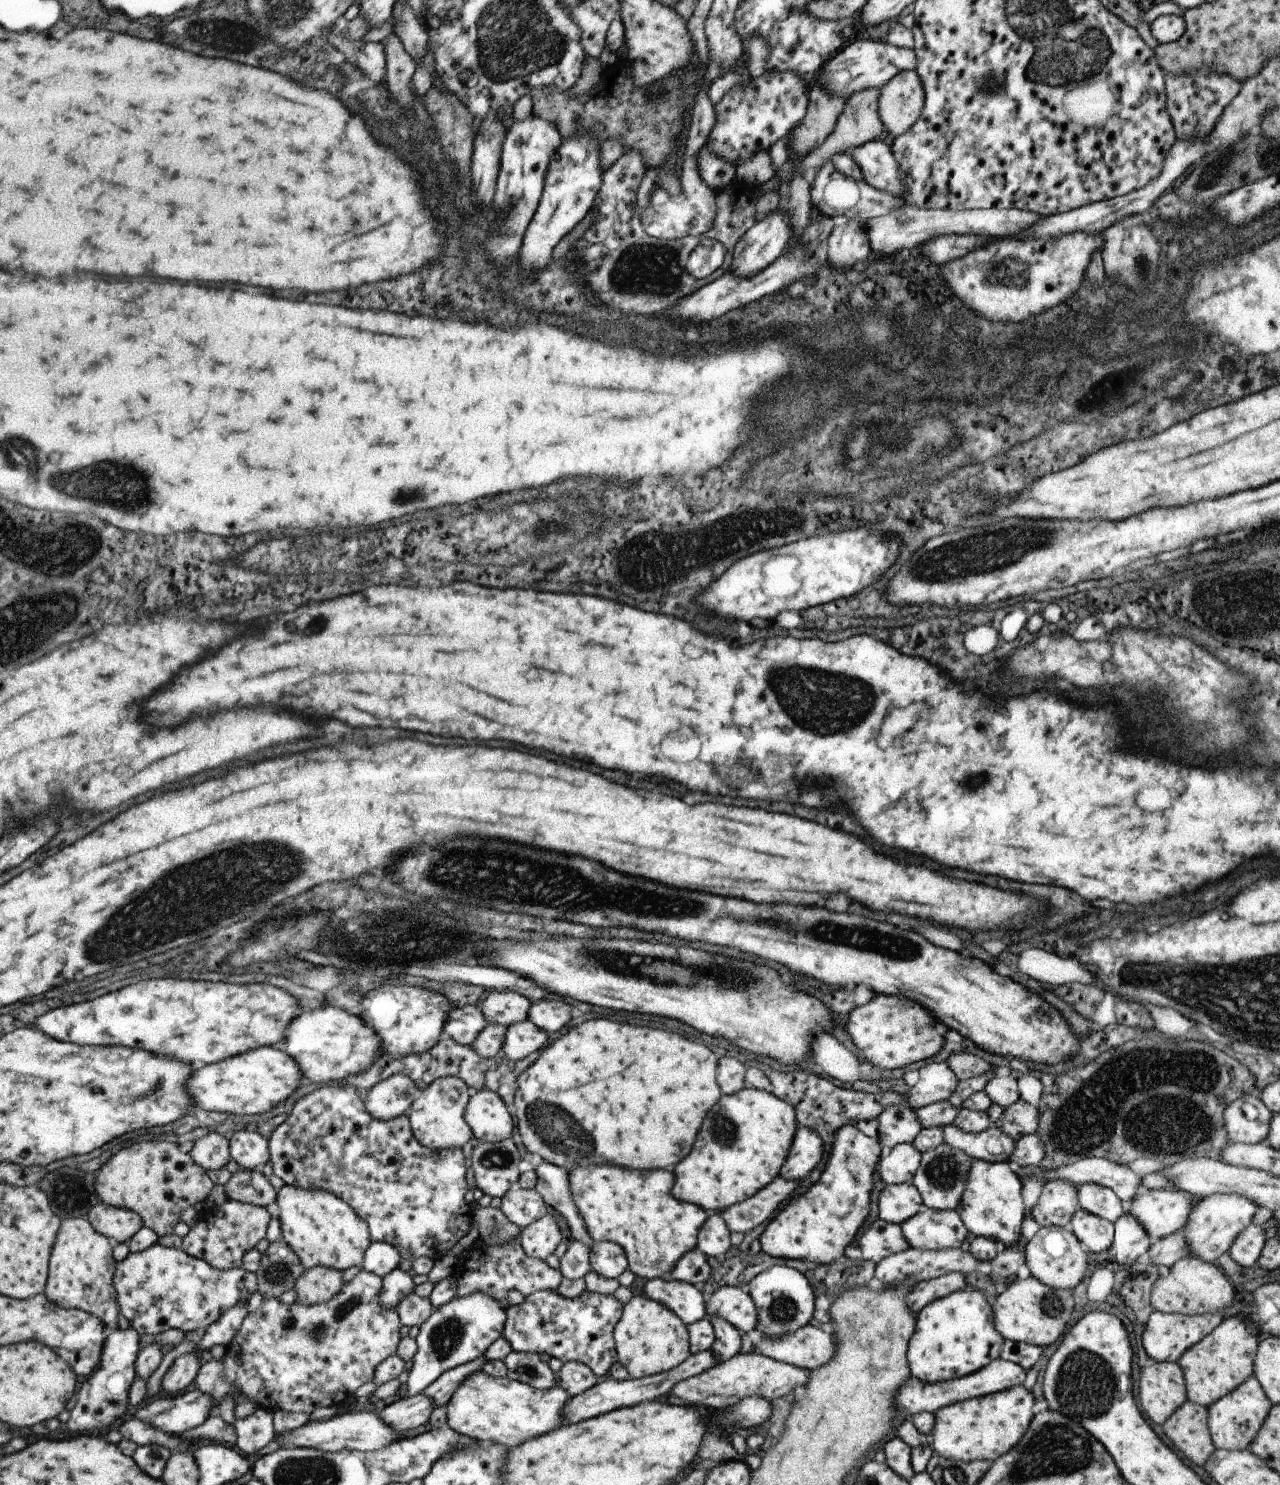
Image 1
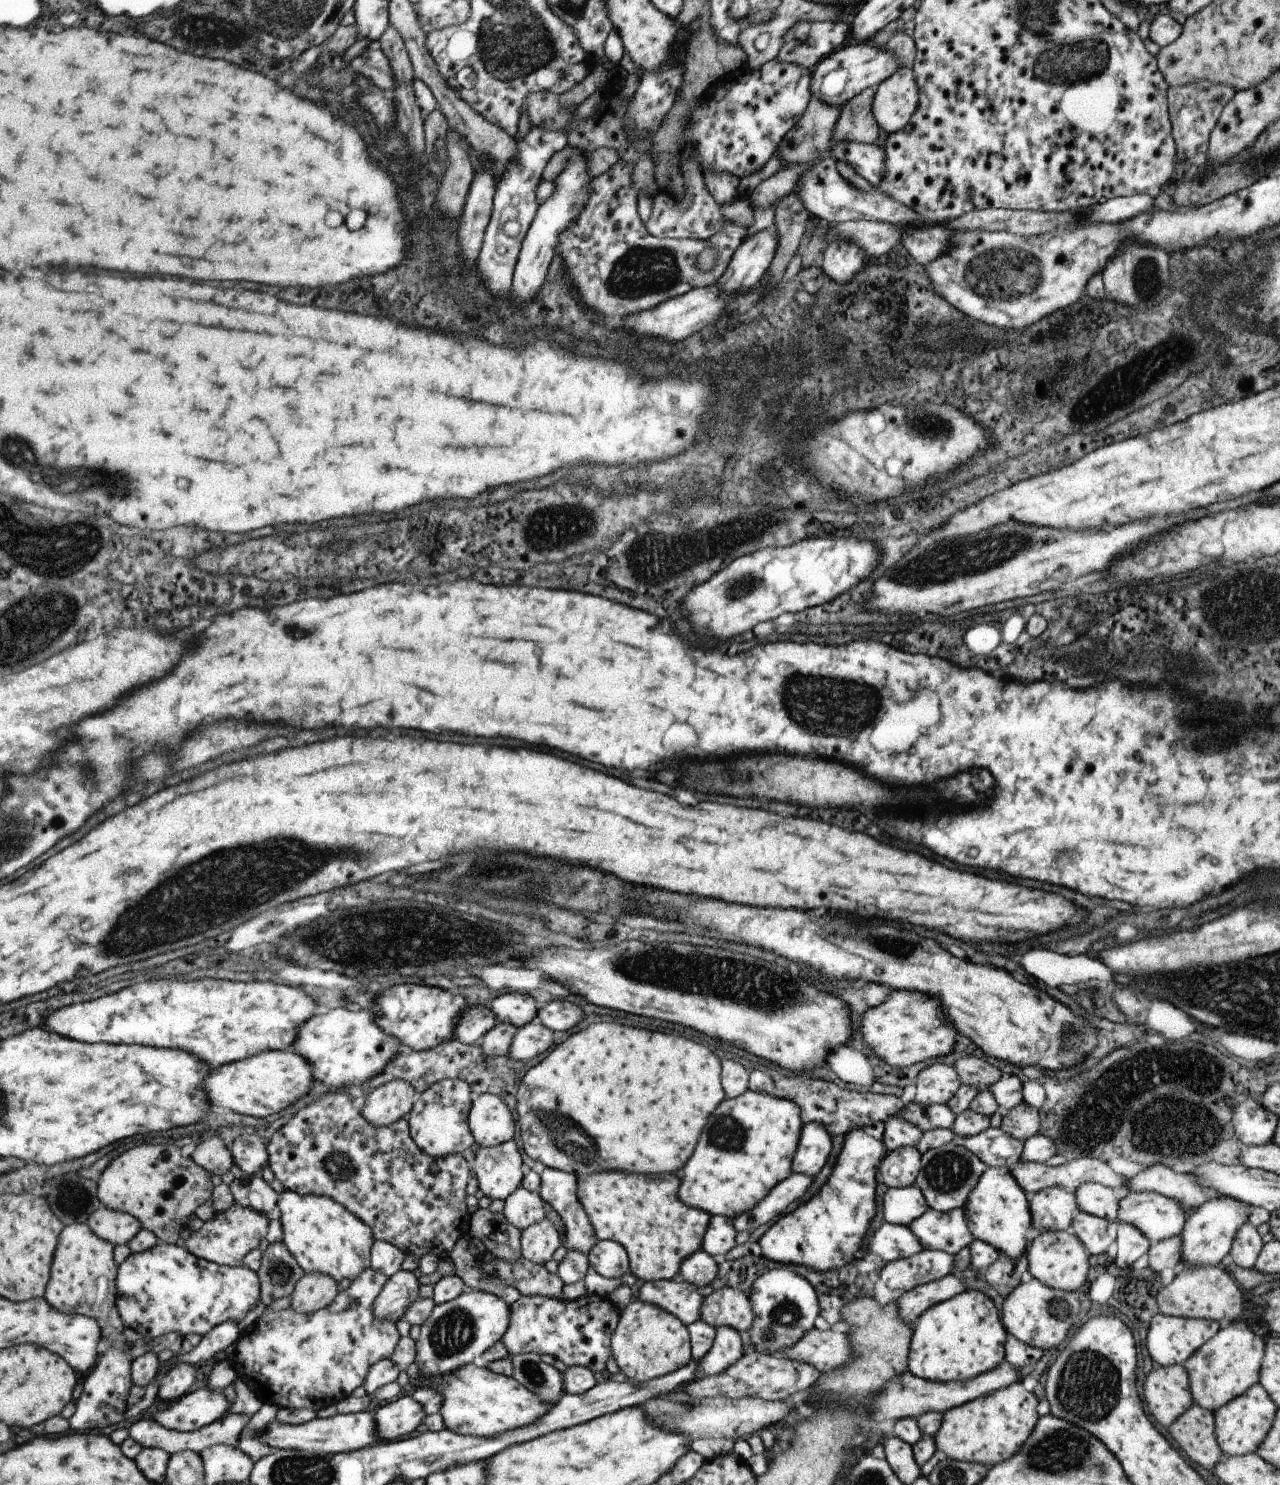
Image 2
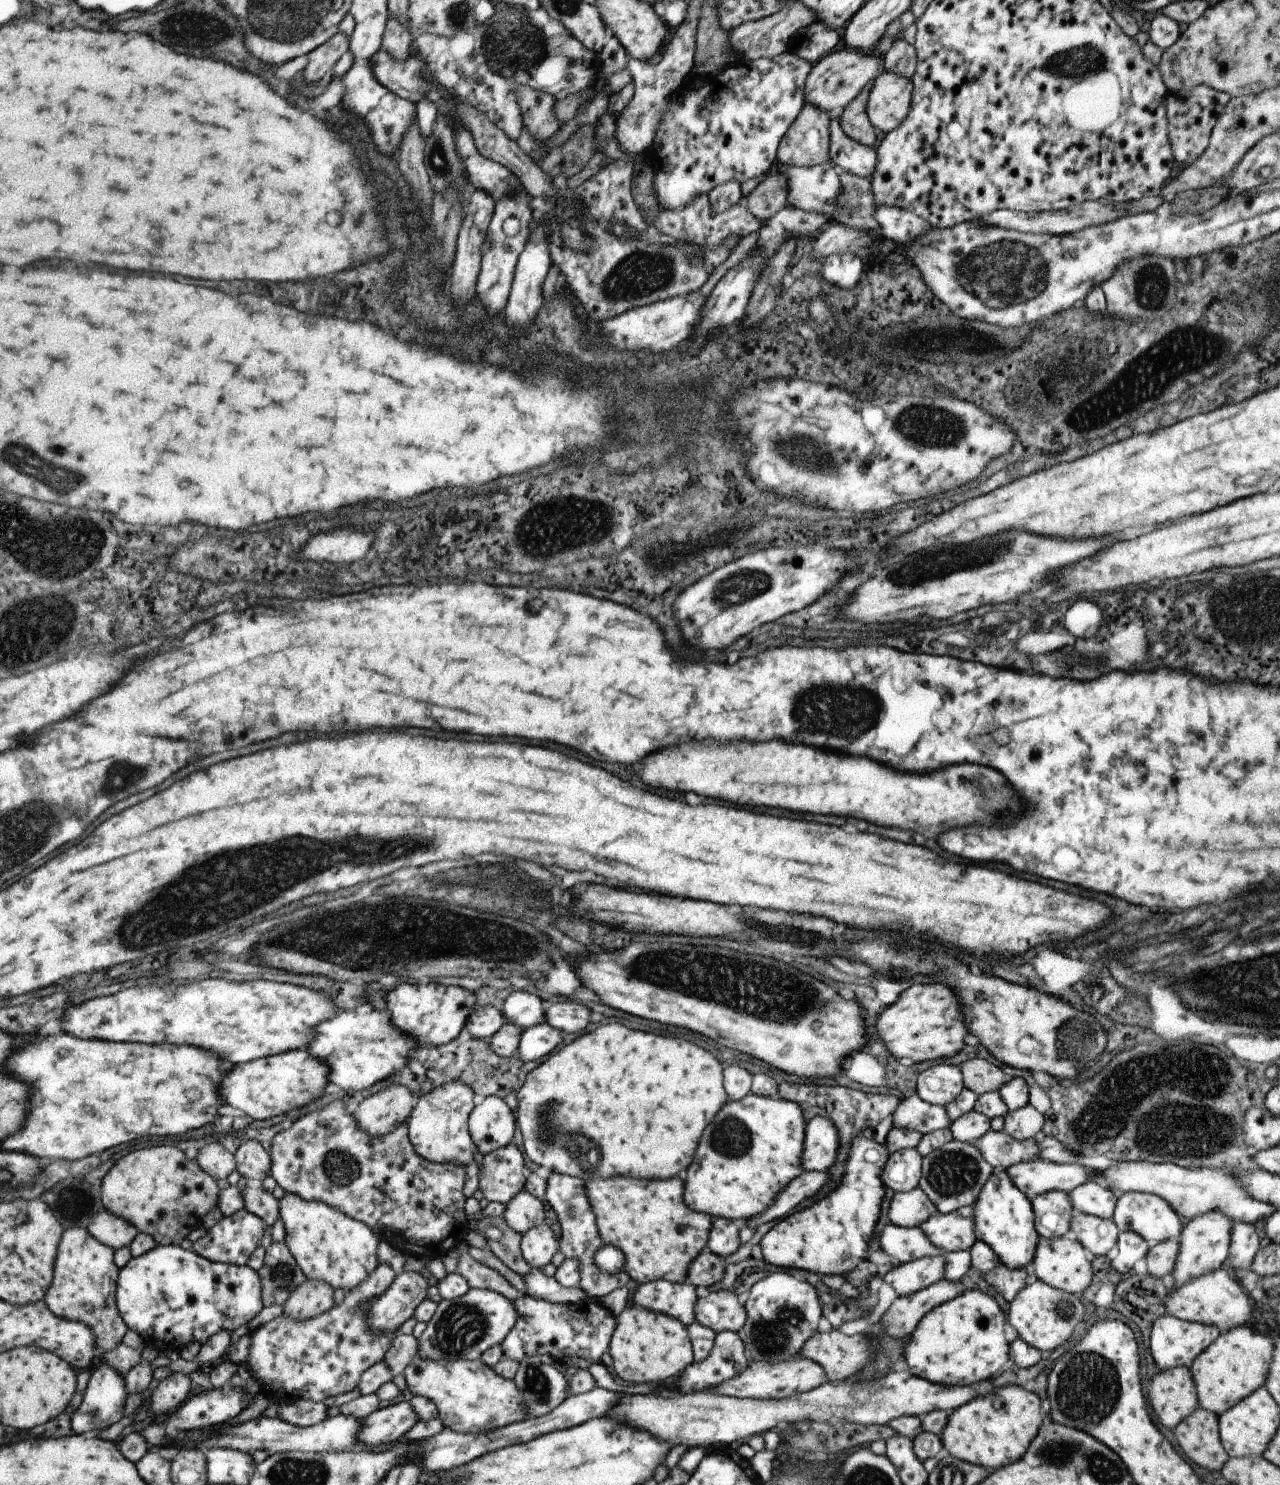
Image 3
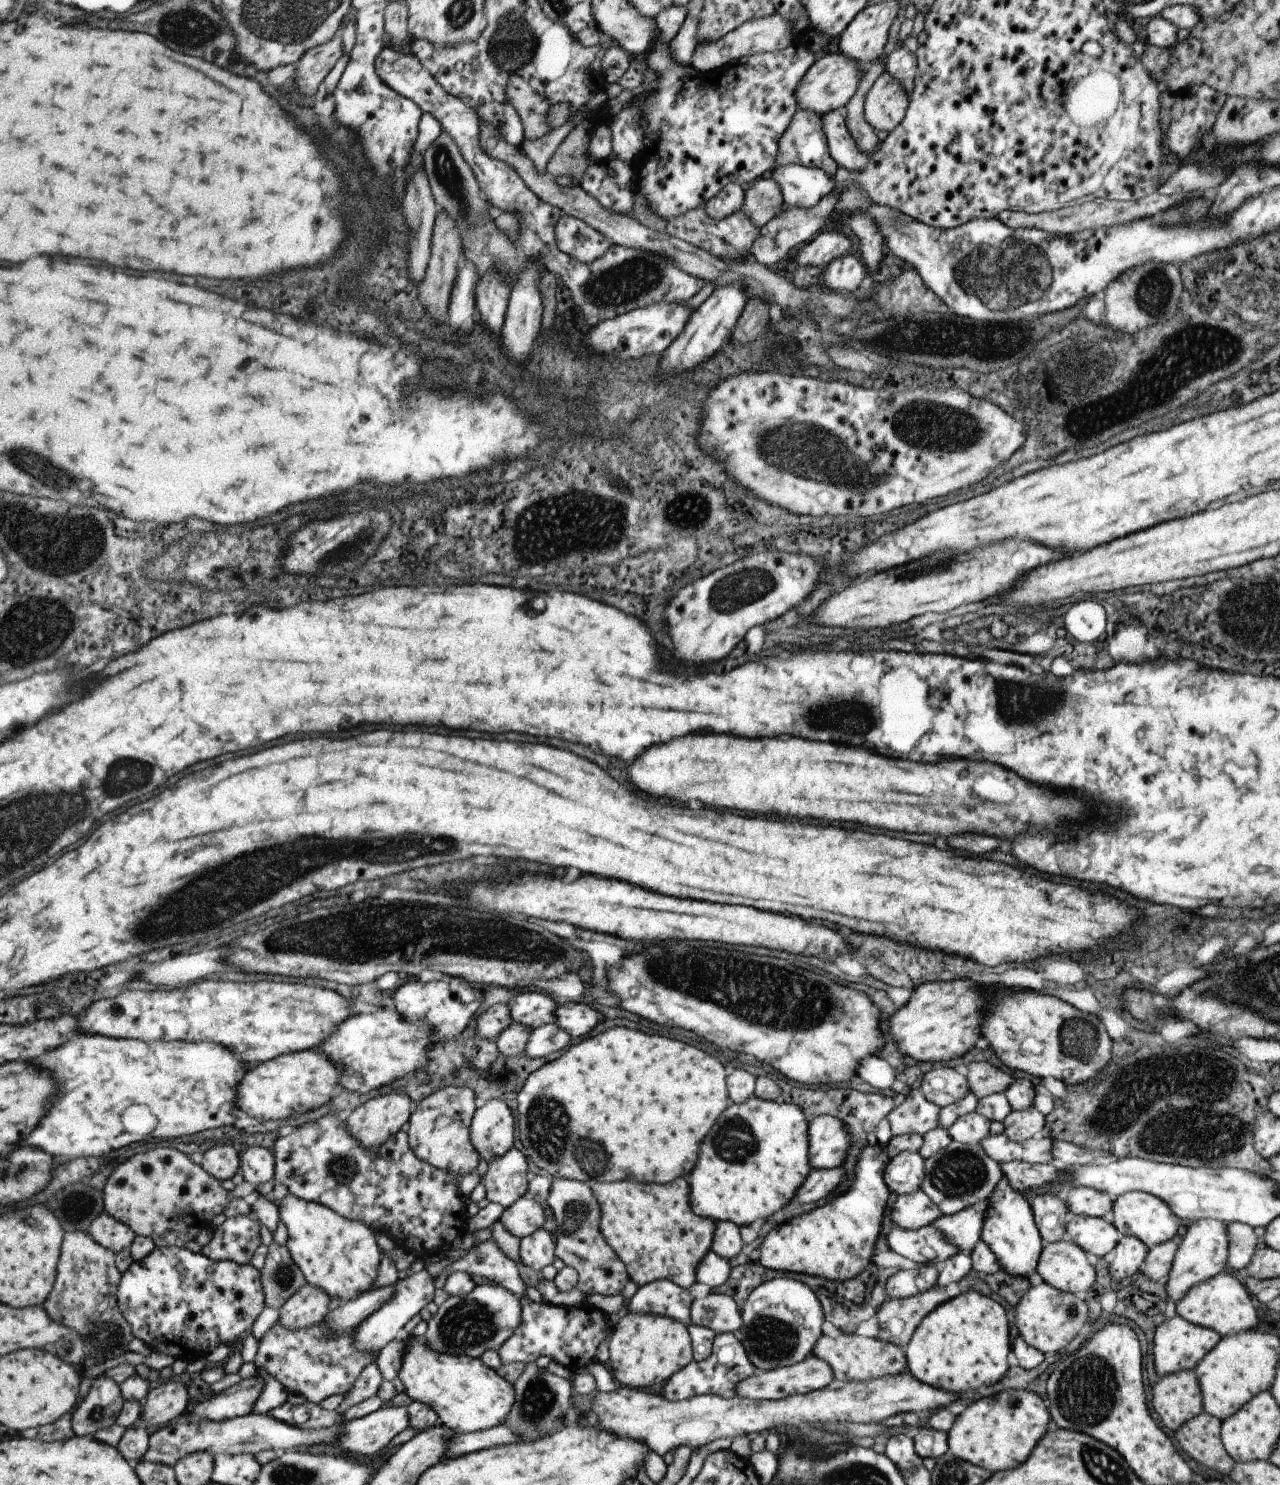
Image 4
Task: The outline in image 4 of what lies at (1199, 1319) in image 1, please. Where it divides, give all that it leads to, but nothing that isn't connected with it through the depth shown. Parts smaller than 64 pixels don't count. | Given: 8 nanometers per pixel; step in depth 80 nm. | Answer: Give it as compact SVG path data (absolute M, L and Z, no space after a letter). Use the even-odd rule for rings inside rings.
M1179 1315L1165 1319L1155 1327L1151 1342L1151 1355L1155 1360L1155 1372L1161 1378L1180 1370L1192 1370L1194 1366L1217 1344L1220 1336L1211 1329L1194 1325Z

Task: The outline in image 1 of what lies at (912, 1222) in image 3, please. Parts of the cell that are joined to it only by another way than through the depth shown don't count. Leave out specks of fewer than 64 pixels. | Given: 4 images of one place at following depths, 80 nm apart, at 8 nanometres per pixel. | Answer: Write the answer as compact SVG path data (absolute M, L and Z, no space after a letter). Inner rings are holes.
M909 1182L885 1185L878 1194L878 1218L900 1225L923 1209L922 1198Z

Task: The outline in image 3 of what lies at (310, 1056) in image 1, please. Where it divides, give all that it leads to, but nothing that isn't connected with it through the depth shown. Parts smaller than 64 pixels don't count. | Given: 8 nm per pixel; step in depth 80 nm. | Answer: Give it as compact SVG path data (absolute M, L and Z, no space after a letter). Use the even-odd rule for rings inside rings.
M373 1009L365 1014L340 1010L334 1019L318 1027L318 1038L307 1050L330 1066L331 1083L350 1091L369 1088L393 1072L403 1071L409 1063L409 1054L415 1052L417 1044L415 1037L392 1025L387 1009Z

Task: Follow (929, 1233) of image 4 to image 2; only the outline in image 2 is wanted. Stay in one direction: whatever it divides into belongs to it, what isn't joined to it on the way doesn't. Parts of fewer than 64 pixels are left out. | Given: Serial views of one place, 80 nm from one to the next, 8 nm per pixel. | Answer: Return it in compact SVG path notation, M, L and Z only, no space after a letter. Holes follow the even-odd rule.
M883 1221L868 1239L869 1243L864 1247L868 1248L868 1252L879 1256L879 1264L909 1258L925 1249L908 1226L892 1225L887 1221Z

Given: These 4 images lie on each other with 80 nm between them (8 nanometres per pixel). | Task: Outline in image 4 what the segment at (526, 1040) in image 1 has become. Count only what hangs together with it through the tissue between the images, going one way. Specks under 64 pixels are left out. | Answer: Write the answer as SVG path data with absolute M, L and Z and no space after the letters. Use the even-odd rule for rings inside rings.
M553 1022L531 1030L523 1053L531 1058L549 1056L553 1052L563 1050L569 1042L571 1042L569 1034Z

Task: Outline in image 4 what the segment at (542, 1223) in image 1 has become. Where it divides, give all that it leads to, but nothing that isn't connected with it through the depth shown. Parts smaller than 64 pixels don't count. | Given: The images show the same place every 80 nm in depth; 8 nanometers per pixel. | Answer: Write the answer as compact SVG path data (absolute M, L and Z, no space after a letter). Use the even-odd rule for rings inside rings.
M542 1228L535 1232L529 1233L527 1236L520 1238L518 1244L518 1257L521 1264L529 1267L531 1270L539 1272L543 1266L549 1266L554 1259L554 1243L547 1231Z

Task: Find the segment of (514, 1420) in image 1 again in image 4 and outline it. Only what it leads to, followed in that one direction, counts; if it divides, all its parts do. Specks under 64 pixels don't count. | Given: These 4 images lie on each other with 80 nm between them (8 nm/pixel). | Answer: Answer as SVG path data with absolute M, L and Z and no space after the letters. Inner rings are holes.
M411 1334L406 1335L405 1340L397 1378L401 1380L405 1394L412 1401L423 1403L429 1407L437 1415L439 1424L455 1433L463 1434L482 1431L499 1425L505 1420L514 1399L512 1384L503 1380L503 1377L500 1377L493 1369L487 1368L479 1359L465 1355L436 1353L431 1351L425 1342L415 1340Z

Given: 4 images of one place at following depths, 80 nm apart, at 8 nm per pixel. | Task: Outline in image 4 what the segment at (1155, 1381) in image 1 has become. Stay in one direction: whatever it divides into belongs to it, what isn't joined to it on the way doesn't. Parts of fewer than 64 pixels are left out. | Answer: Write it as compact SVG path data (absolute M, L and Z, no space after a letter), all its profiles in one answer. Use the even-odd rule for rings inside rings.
M1192 1370L1162 1376L1152 1389L1151 1406L1159 1422L1173 1432L1203 1412L1200 1388Z

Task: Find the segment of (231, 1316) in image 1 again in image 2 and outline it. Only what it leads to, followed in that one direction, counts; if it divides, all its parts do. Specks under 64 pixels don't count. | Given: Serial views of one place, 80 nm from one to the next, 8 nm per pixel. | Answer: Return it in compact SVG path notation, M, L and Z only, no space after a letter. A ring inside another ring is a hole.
M228 1320L222 1325L215 1327L209 1334L201 1337L197 1346L192 1348L190 1352L174 1353L176 1362L187 1363L188 1365L199 1364L199 1362L207 1362L223 1350L227 1350L233 1343L237 1343L241 1332L239 1332L239 1324L236 1320Z

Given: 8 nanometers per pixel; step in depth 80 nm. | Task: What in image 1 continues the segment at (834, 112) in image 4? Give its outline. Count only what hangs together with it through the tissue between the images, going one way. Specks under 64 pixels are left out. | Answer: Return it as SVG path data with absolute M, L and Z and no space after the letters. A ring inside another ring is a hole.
M875 139L843 152L860 168L862 179L873 188L898 197L902 193L902 181L896 172L896 162L890 146Z

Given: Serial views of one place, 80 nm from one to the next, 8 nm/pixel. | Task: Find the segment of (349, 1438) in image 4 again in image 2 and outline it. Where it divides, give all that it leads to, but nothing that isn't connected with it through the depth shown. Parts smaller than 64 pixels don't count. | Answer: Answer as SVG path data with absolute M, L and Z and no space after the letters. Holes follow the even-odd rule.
M404 1391L373 1412L374 1432L379 1442L397 1440L411 1430L416 1430L423 1417L422 1406Z

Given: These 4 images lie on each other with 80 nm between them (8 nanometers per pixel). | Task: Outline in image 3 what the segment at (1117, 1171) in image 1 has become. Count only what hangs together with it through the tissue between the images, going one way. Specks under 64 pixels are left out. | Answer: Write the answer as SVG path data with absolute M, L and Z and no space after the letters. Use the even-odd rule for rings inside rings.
M1039 1158L1012 1164L1004 1171L1019 1192L1031 1202L1037 1195L1049 1191L1068 1194L1077 1185L1092 1180L1090 1174L1097 1170L1087 1170L1076 1163L1052 1163Z

